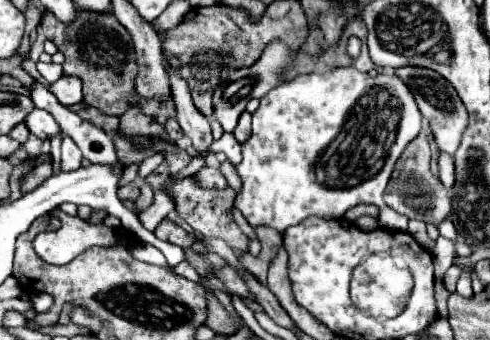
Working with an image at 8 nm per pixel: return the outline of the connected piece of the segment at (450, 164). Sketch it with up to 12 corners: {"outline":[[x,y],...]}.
{"outline":[[438,152],[438,170],[442,184],[454,186],[454,160]]}

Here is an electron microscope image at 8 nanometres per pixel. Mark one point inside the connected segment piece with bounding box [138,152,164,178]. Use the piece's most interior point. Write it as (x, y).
(149, 165)

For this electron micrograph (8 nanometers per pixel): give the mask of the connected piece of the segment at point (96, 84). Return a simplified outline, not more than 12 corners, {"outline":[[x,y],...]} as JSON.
{"outline":[[78,12],[42,30],[84,102],[122,116],[138,72],[114,14]]}

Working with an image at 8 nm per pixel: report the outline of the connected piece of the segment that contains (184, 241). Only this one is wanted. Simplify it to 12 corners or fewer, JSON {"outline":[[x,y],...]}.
{"outline":[[162,220],[154,230],[156,238],[188,248],[194,236],[172,220]]}

